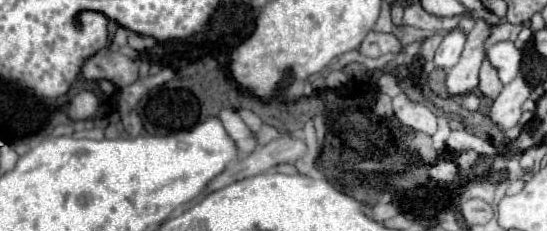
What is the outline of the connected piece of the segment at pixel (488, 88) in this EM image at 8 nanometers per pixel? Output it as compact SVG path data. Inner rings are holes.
M482 62L482 68L480 68L480 84L478 84L478 92L484 96L484 98L490 98L494 100L502 90L502 82L498 80L498 74L496 70L488 64L488 62Z

